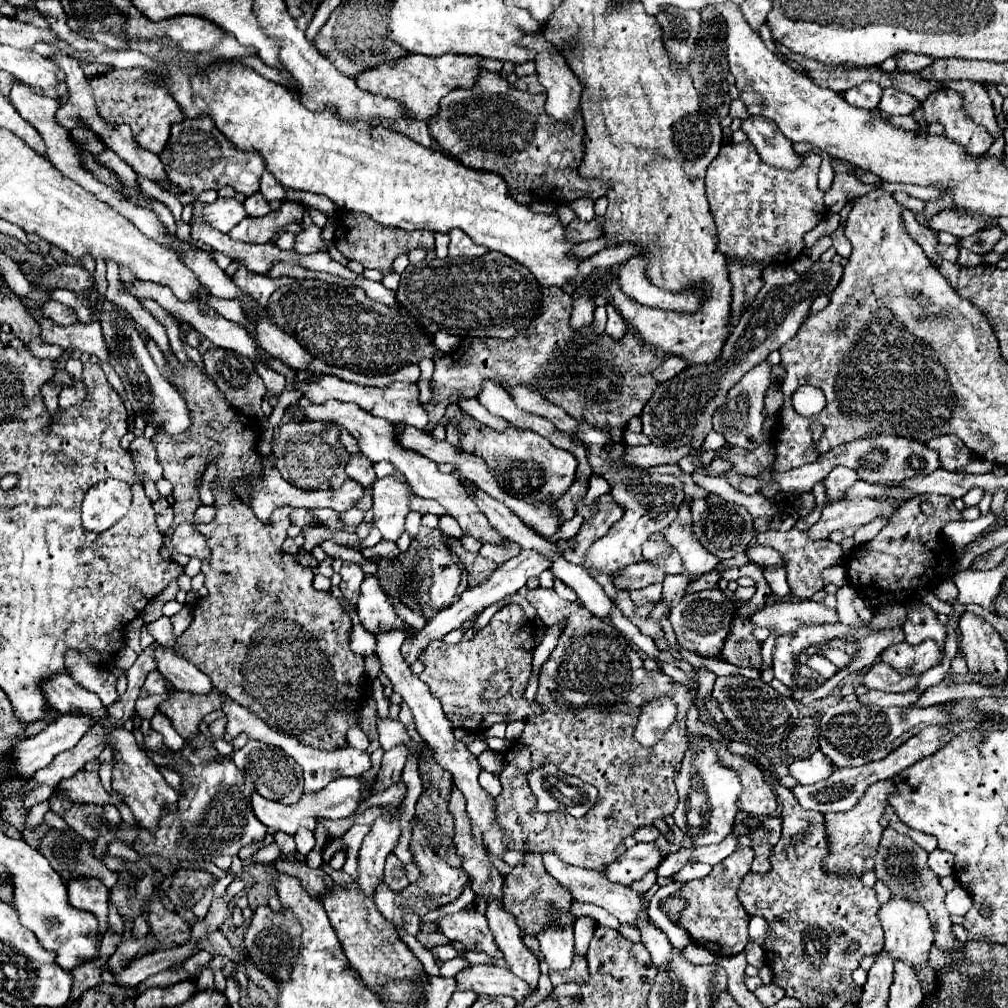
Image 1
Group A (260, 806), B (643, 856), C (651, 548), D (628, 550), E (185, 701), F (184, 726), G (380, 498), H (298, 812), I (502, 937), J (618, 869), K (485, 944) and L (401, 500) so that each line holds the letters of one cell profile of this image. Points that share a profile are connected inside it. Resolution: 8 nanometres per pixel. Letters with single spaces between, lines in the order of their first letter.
A H
B J
C
D
E F
G L
I
K

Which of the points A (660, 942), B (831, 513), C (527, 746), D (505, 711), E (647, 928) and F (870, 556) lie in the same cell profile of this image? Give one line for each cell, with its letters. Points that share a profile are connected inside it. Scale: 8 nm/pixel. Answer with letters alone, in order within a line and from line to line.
A E
B
C
D
F

